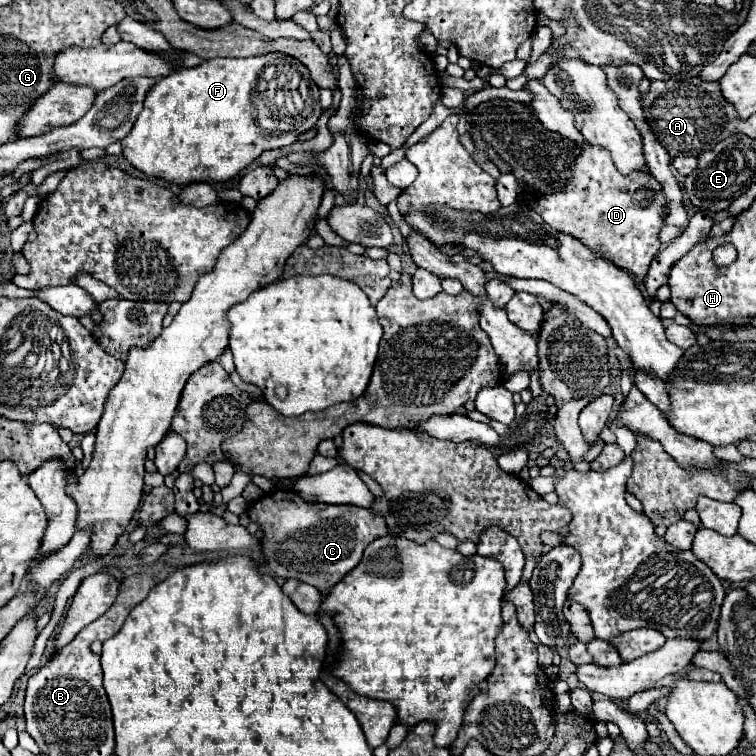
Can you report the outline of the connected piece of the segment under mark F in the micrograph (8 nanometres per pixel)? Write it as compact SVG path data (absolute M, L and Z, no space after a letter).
M278 52L250 58L212 58L194 68L178 68L154 84L146 94L144 108L132 132L122 140L122 154L144 174L174 184L230 180L264 150L294 144L296 136L312 128L322 116L318 104L320 90L310 78L308 68L300 60Z

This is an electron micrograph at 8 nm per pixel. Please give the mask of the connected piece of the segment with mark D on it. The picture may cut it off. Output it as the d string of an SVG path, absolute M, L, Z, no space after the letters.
M586 144L584 152L572 166L572 180L564 192L552 196L532 196L530 208L554 230L580 238L590 248L600 248L616 266L644 278L652 258L660 250L660 228L668 214L668 198L656 178L644 170L624 176L612 162L606 148Z

